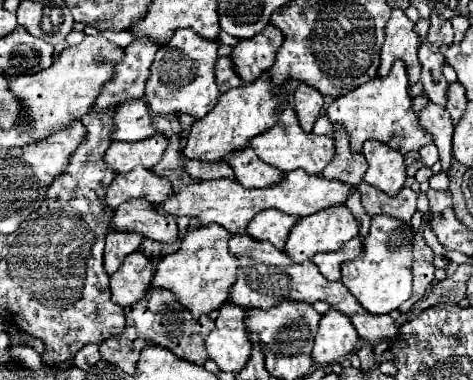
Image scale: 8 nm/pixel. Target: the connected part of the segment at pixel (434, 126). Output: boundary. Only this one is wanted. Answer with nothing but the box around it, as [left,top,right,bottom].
[420,103,454,171]

